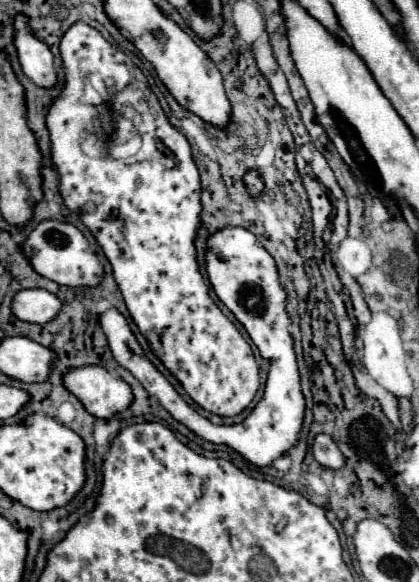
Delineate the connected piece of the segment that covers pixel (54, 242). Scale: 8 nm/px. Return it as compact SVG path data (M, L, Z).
M44 221L40 223L24 243L24 255L32 261L34 269L46 277L66 287L96 287L104 277L104 267L92 251L88 239L70 223L60 221Z

